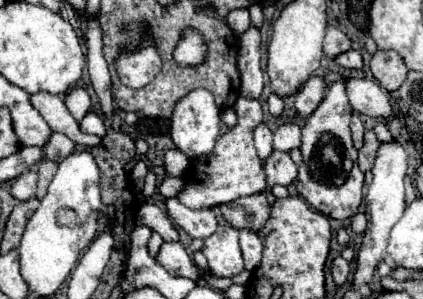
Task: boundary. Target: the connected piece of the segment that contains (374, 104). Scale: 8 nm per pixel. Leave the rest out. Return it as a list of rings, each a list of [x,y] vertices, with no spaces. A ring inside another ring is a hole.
[[[350,80],[348,98],[354,112],[358,114],[370,118],[394,116],[394,108],[390,106],[388,92],[376,80]]]

